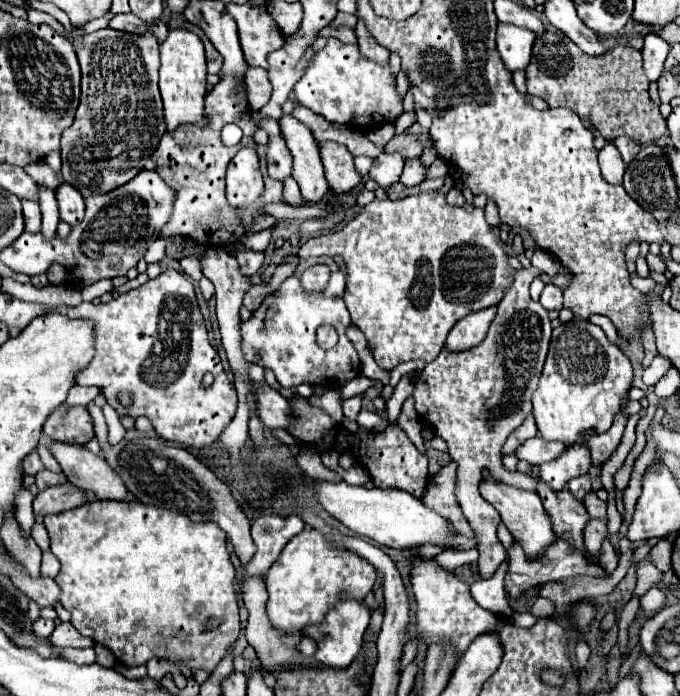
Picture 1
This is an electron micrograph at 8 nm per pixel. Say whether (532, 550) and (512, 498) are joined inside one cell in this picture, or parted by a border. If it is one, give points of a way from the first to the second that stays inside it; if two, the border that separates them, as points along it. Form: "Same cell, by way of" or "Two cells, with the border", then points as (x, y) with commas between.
Same cell, by way of (530, 522)

